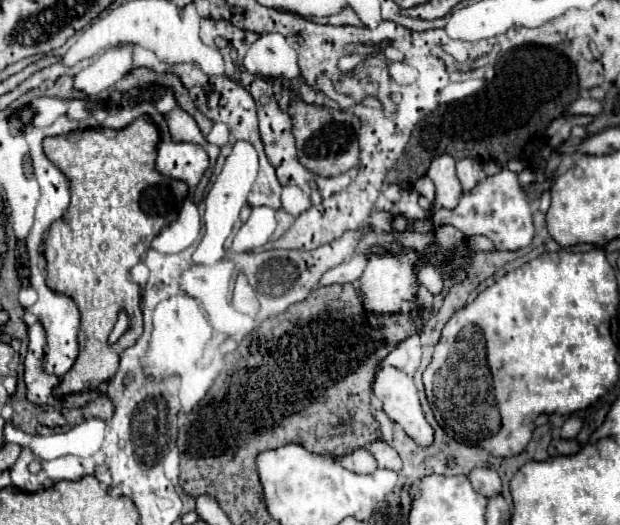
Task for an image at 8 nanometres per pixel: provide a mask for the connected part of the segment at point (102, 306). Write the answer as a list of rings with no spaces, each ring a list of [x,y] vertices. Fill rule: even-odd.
[[[148,115],[138,117],[126,129],[84,129],[72,131],[60,137],[44,139],[44,155],[66,175],[70,181],[72,201],[66,213],[52,223],[46,237],[46,283],[52,291],[68,295],[80,309],[80,357],[76,365],[60,379],[60,389],[64,395],[94,391],[102,381],[110,381],[118,369],[120,353],[134,345],[142,335],[142,311],[140,311],[140,287],[132,283],[130,269],[140,261],[140,257],[150,249],[152,239],[166,227],[172,219],[178,217],[180,205],[188,195],[188,185],[174,179],[174,201],[172,201],[172,179],[156,171],[156,151],[158,151],[158,129],[154,127]],[[120,311],[126,311],[130,317],[128,331],[114,343],[108,345],[108,335],[116,323]]]

